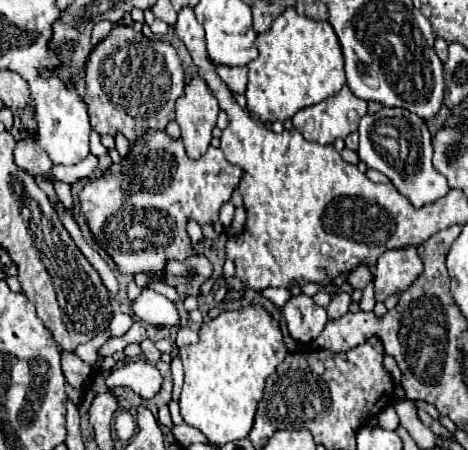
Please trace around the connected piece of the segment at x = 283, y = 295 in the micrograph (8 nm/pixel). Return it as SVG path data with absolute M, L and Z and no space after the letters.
M267 288L262 291L261 295L277 306L284 306L291 298L291 293L285 288Z

